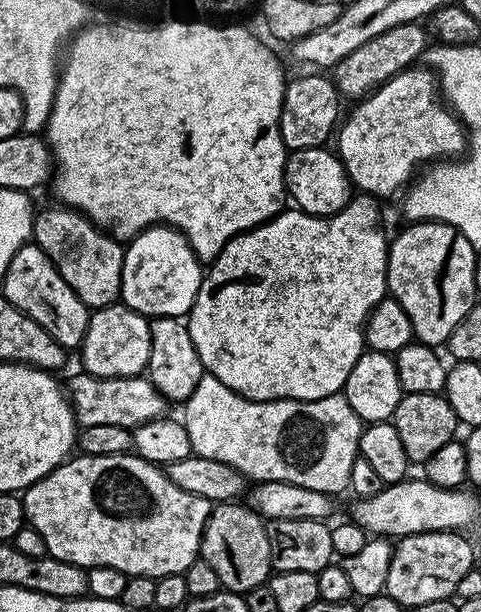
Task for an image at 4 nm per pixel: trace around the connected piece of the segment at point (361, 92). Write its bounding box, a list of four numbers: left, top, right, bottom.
[331,22,431,100]

